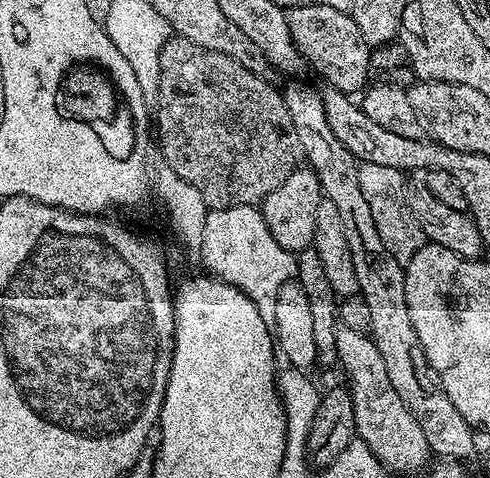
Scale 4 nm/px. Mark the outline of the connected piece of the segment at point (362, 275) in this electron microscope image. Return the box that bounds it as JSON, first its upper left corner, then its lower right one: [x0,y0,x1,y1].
[284,87,474,461]

